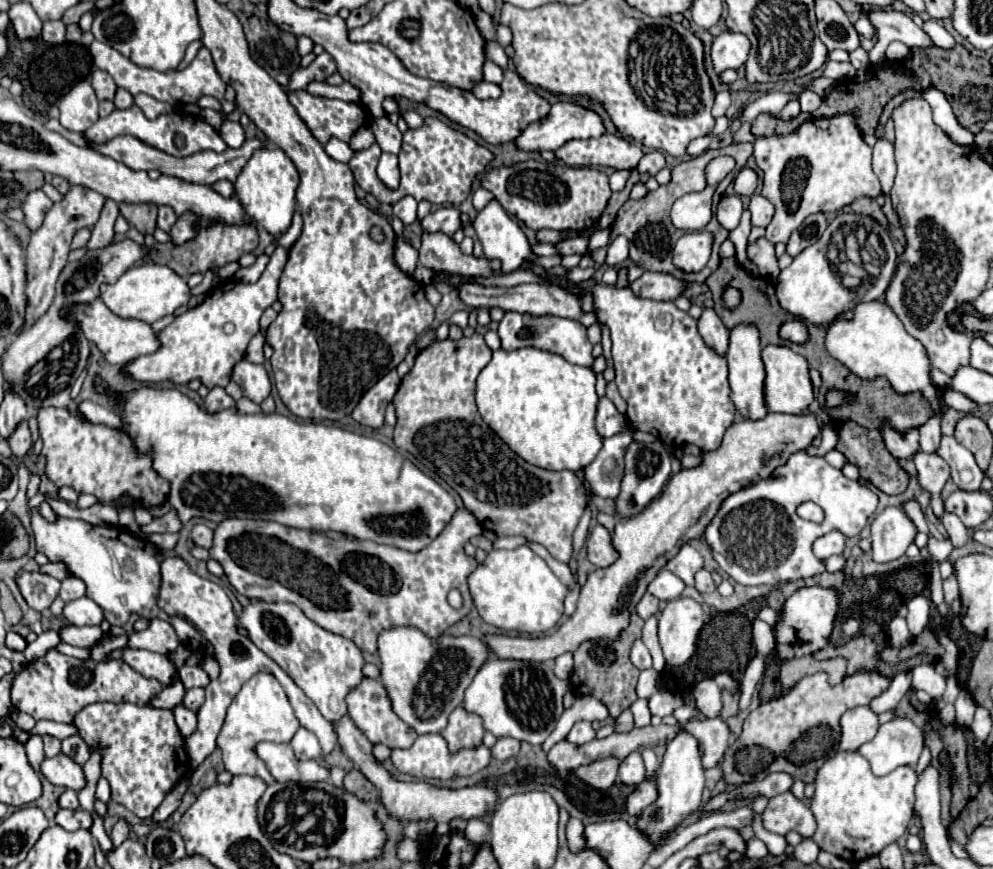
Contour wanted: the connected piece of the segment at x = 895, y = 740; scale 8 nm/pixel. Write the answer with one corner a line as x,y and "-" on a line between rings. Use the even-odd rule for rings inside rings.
896,718
888,724
882,724
878,734
862,744
858,752
870,762
876,776
886,776
898,766
918,764
918,758
924,748
922,730
908,718

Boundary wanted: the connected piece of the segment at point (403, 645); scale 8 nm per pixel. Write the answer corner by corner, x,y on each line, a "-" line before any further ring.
398,626
382,630
378,634
378,658
380,658
380,682
388,692
392,710
418,734
442,732
446,728
450,712
462,704
464,690
476,676
480,664
488,660
488,656
484,656
484,644
480,644
478,638
452,636
452,634
428,638
422,630
414,626

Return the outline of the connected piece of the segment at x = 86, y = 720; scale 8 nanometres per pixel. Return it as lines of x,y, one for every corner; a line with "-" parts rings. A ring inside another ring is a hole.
96,702
82,708
72,724
88,748
102,756
102,776
110,782
112,800
126,806
138,818
150,818
162,804
164,796
190,770
190,758
172,710
158,710
128,702

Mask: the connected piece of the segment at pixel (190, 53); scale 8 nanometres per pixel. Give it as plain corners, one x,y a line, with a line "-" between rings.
200,40
194,41
193,43
191,43
187,47
185,56
182,62
180,63
180,65
178,66
177,70
182,70
185,67
187,67
190,64
190,62
192,62
192,60
195,58
201,46
202,46
202,42

